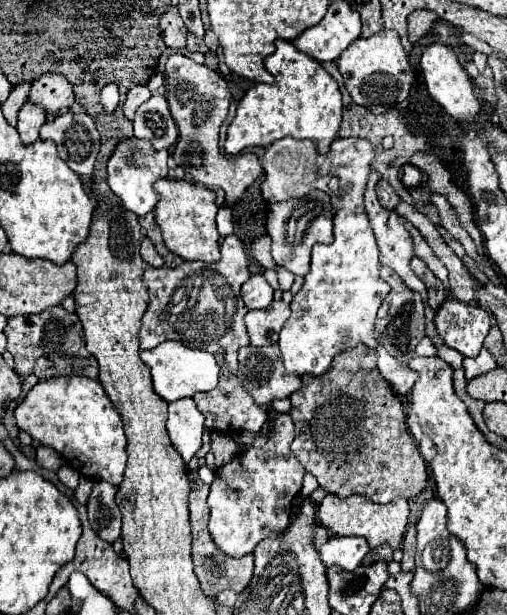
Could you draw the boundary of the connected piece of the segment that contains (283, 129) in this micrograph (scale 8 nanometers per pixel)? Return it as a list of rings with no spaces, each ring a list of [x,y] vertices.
[[[276,40],[276,50],[264,60],[266,70],[274,76],[272,84],[256,84],[238,102],[234,120],[228,126],[228,138],[224,144],[226,154],[240,154],[248,146],[270,146],[272,142],[292,136],[298,140],[314,140],[320,152],[330,148],[338,136],[342,122],[342,100],[336,80],[322,68],[318,60],[312,60],[304,52],[298,52],[292,42]]]

